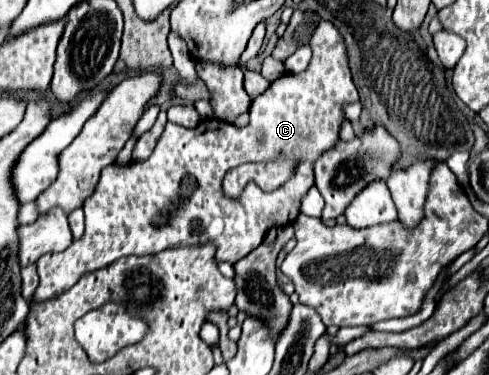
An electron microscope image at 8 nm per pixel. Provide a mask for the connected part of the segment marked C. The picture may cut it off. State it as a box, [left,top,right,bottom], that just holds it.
[34,20,358,302]

